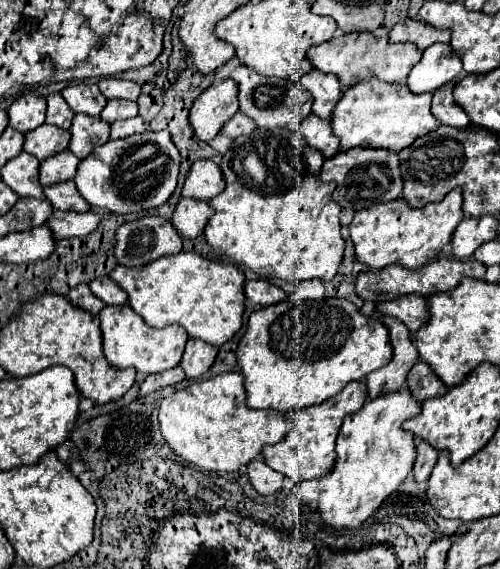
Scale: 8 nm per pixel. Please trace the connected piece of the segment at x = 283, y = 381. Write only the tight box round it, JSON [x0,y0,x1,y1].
[236,279,392,415]

